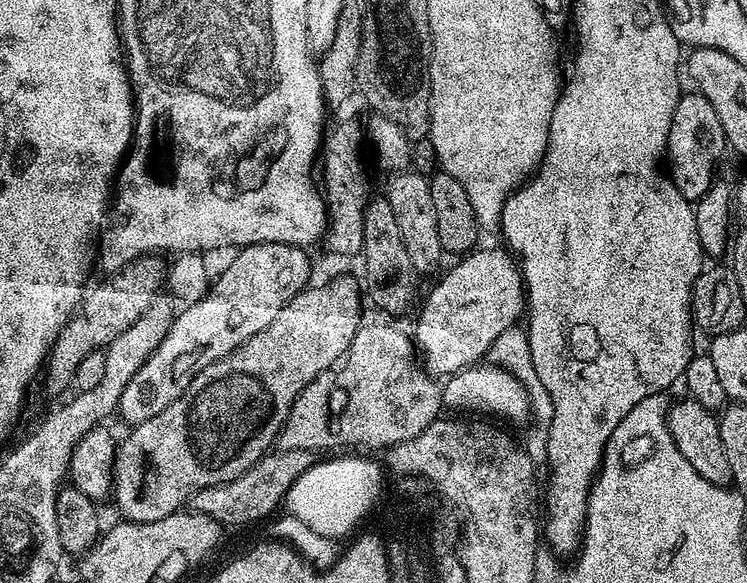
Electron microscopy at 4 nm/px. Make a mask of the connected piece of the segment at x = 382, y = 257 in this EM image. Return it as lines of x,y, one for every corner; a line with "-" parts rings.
387,198
369,199
364,215
364,276
368,279
366,296
378,307
390,315
396,316
404,312
416,300
416,291
420,288
421,277
414,270
414,262
410,262
410,254
406,251
406,242
402,242
402,233
398,231
398,221
394,218
394,209

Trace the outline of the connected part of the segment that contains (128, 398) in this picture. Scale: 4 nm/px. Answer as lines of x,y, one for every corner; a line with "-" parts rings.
252,244
249,248
239,249
235,253
236,256
224,268
224,273
220,276
220,281
213,283
209,287
208,292
198,302
187,305
183,310
185,312
177,311
175,313
170,330
166,334
166,338
162,338
162,342
158,346
158,350
154,350
154,354
146,360
142,366
142,370
138,372
126,384
126,390
122,390
122,398
120,399
120,407
118,409
119,419
124,419
128,426
135,426
146,422
150,418
154,418
154,414
162,414
162,410
166,410
166,406
170,406
170,402
174,402
178,397
185,392
190,386
190,382
194,382
194,378
198,374
202,374
202,370
206,370
206,366
210,366
214,362
218,362
223,356
228,356
235,350
235,348
242,347
250,338
254,338
254,334
258,334
262,330
266,330
266,326
270,326
270,322
274,322
274,318
278,318
278,314
282,314
282,310
289,304
298,293
303,292
305,288
309,287
310,280
308,275
312,272
312,264
308,261
308,256
303,247
293,246
290,244

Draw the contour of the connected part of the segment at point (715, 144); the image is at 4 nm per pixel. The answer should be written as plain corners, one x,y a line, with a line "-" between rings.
695,90
685,91
678,106
674,106
666,149
666,171
674,186
678,186
678,194
682,194
682,198
695,202
702,198
702,194
706,194
706,190
710,190
712,181
718,176
716,159
725,148
722,122
718,122
718,114
714,106
710,106
710,98

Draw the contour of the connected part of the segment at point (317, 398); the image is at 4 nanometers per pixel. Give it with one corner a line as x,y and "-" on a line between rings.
365,323
354,334
348,352
335,368
318,374
304,387
304,393
292,403
288,421
280,431
278,444
285,452
310,452
319,454
327,448
336,450
387,450
395,444
418,438
441,414
443,406
442,384
418,359
418,349
413,337
392,324

